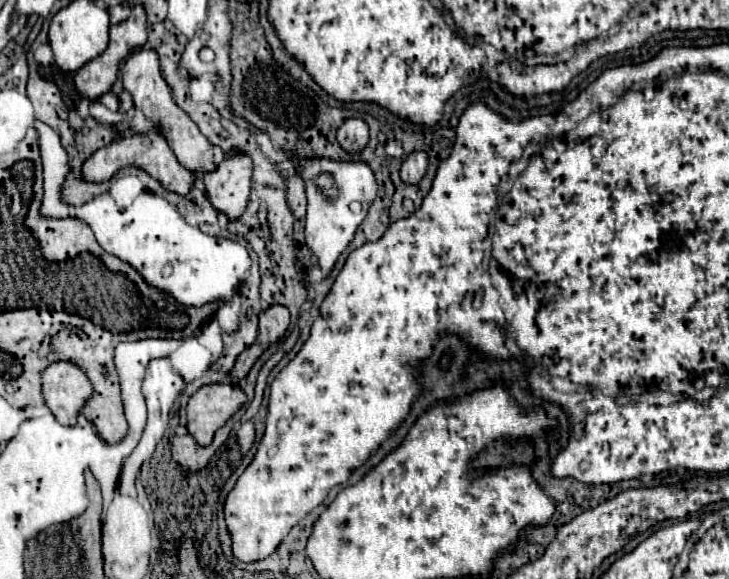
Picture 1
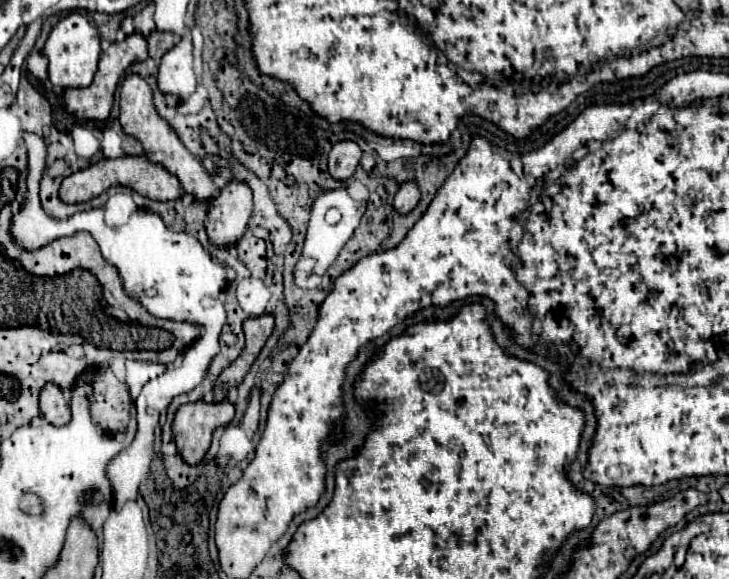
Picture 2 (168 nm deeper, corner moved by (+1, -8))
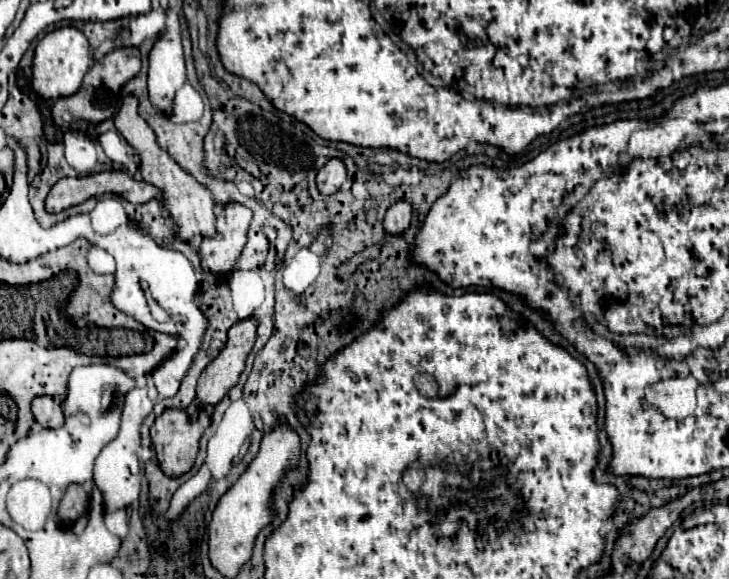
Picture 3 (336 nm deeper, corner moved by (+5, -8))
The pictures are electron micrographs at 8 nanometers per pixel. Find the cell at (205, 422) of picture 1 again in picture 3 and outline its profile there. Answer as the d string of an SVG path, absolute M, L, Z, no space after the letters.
M166 409L160 417L156 417L150 429L150 437L152 437L152 447L156 453L158 465L168 477L180 477L192 469L198 453L198 441L208 425L210 425L210 417L206 415L206 411L200 411L198 421L192 421L188 413L182 409Z

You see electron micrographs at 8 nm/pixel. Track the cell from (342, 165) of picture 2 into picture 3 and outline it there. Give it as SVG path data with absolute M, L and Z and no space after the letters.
M330 159L330 161L318 171L316 181L318 181L318 191L320 191L322 195L332 195L332 193L336 193L336 191L342 187L342 183L346 181L346 167L344 167L344 163L342 163L340 159Z

